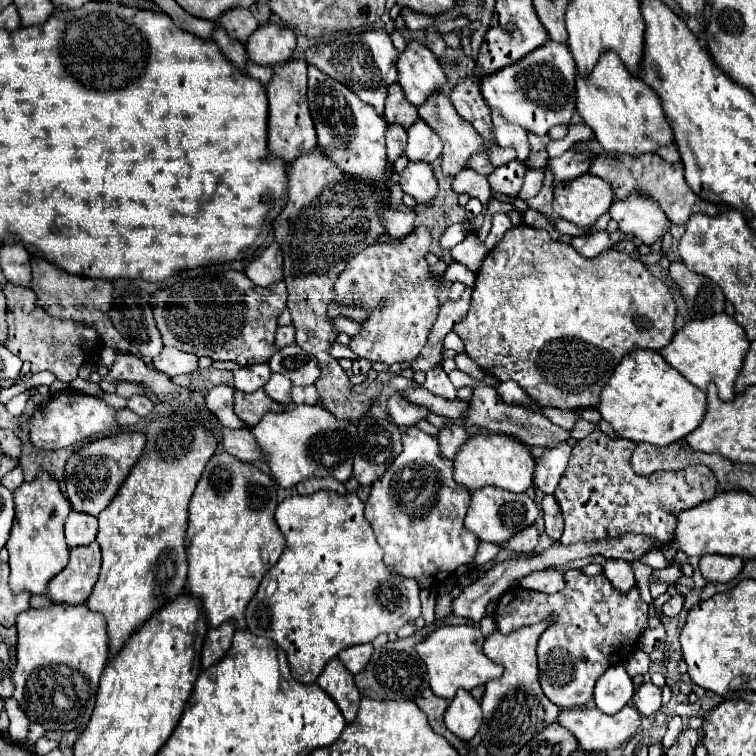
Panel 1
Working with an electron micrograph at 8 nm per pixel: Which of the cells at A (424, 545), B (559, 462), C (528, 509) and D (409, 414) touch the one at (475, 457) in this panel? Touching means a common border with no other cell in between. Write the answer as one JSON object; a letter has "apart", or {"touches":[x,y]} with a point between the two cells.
{"A":{"touches":[456,480]},"B":{"touches":[533,471]},"C":{"touches":[498,487]},"D":"apart"}

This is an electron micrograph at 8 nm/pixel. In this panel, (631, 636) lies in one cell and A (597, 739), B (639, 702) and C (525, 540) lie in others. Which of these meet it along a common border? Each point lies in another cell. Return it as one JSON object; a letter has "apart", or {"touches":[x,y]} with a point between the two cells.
{"A":{"touches":[573,707]},"B":"apart","C":"apart"}

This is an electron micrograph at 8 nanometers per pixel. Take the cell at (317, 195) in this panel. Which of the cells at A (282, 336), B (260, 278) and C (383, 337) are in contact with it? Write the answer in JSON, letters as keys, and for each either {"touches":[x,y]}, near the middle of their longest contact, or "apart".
{"A":{"touches":[295,333]},"B":{"touches":[282,257]},"C":{"touches":[348,262]}}

